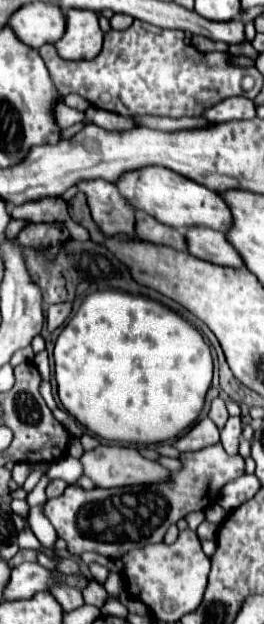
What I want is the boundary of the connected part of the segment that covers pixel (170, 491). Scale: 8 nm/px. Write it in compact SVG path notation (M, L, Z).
M221 442L207 446L203 450L197 450L197 452L185 452L179 456L179 460L183 464L181 470L171 472L167 482L155 482L149 486L137 484L137 486L123 486L123 488L111 488L111 490L99 490L99 488L83 490L77 486L67 486L59 498L47 500L43 504L43 514L45 514L45 518L49 518L49 522L57 530L59 538L63 538L67 542L67 550L73 556L81 556L83 552L97 552L107 558L121 558L129 550L137 550L147 544L157 544L163 540L163 536L171 524L179 522L189 512L205 510L207 506L215 504L221 488L245 472L243 458L239 454L235 454L235 456L225 454Z

